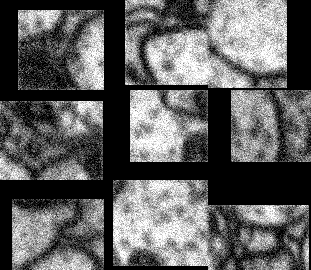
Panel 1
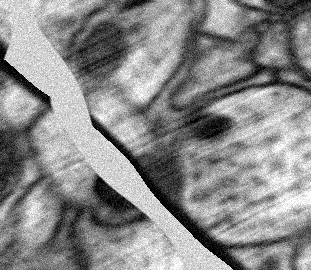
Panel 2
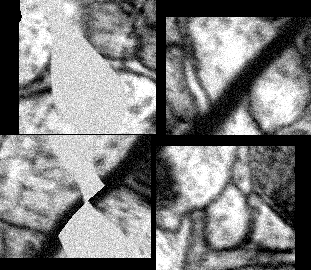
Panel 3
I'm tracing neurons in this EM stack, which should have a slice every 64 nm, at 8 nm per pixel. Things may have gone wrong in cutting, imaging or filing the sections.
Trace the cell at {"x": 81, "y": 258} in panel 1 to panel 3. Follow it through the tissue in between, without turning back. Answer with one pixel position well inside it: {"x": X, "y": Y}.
{"x": 228, "y": 218}

